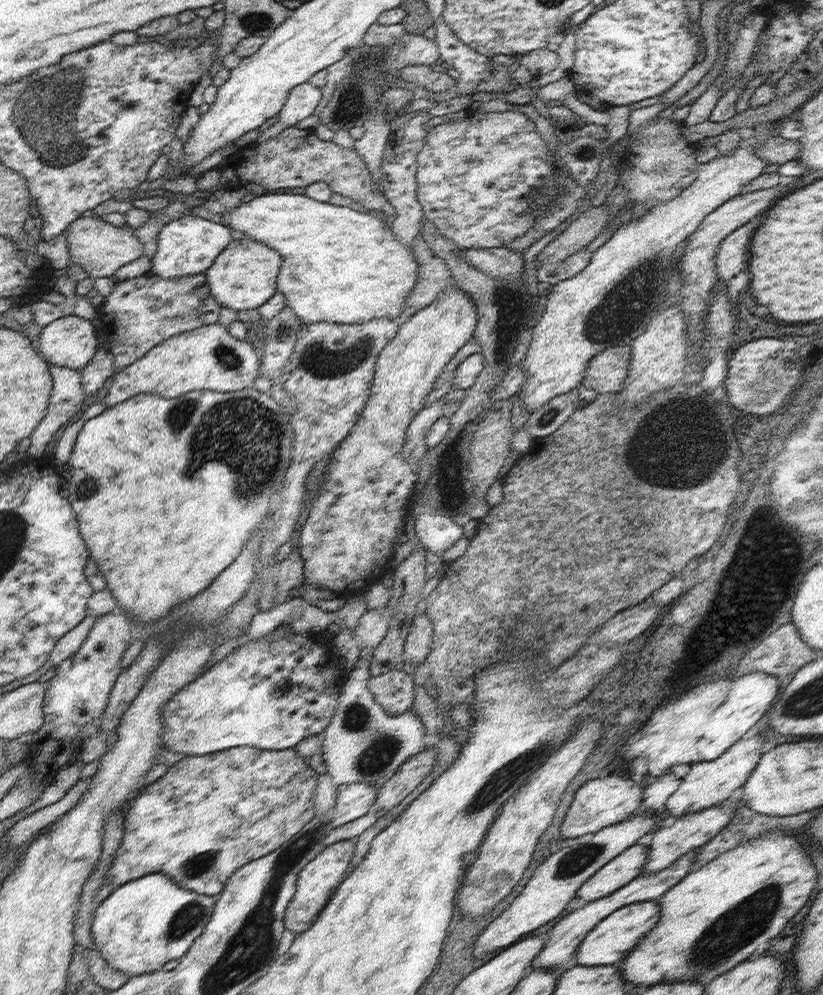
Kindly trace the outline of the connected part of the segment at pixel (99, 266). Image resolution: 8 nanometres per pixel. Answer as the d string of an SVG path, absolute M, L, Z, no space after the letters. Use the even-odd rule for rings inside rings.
M100 216L78 217L71 222L67 228L67 247L70 252L68 268L72 263L80 264L90 277L97 279L113 276L118 268L143 255L143 246L136 229L128 224L114 226Z

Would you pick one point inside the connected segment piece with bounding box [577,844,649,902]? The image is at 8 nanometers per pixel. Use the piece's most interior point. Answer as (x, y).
(628, 865)

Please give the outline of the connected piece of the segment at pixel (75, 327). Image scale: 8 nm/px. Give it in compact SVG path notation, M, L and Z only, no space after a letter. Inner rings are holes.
M63 315L42 330L39 352L49 364L81 372L96 355L96 335L91 320Z

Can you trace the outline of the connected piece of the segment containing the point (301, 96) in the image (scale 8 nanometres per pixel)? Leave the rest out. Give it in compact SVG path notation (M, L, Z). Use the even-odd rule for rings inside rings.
M309 80L299 84L289 91L288 98L278 113L279 121L286 124L286 128L296 126L300 120L312 115L318 102L322 100L322 89Z

